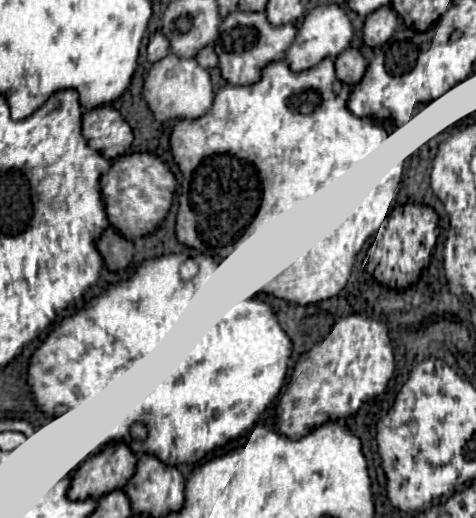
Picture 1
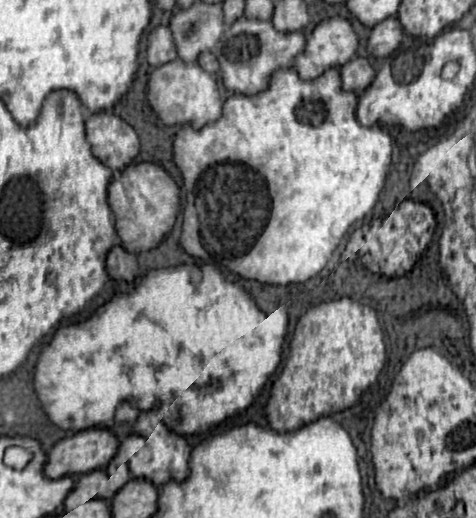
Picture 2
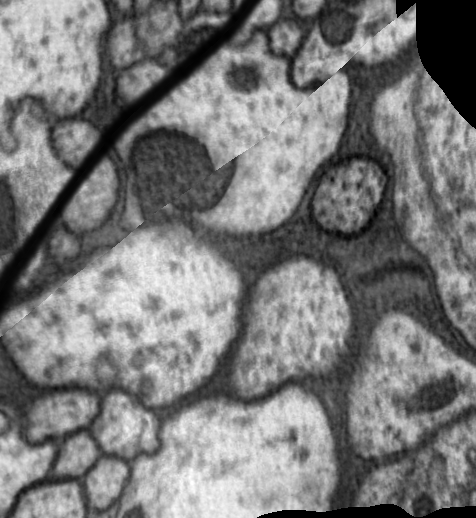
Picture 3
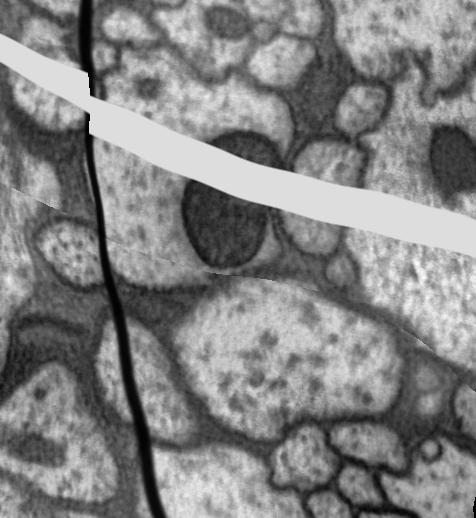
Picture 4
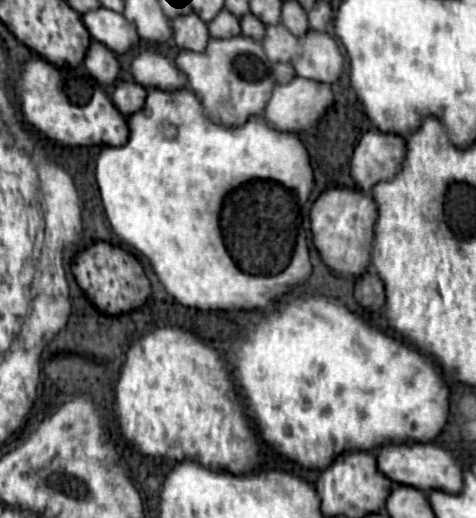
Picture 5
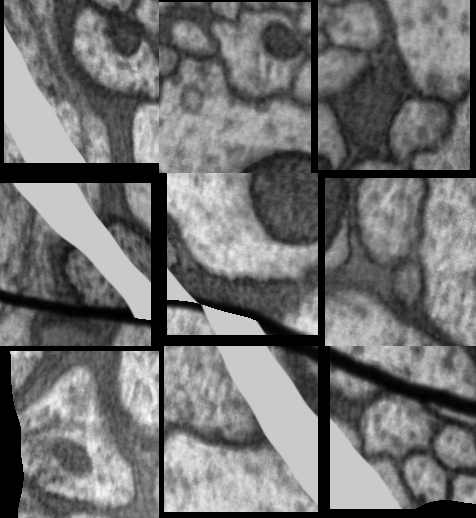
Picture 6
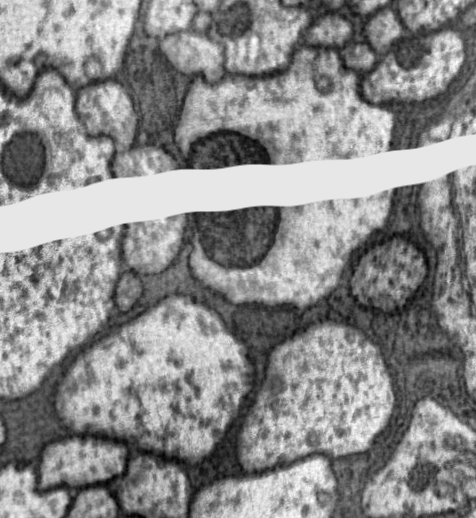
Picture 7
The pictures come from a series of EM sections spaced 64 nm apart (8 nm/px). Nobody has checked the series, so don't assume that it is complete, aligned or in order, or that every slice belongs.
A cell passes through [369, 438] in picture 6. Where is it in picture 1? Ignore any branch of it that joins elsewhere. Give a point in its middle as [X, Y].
[154, 490]

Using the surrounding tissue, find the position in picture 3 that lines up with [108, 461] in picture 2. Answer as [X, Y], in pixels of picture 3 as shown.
[92, 421]

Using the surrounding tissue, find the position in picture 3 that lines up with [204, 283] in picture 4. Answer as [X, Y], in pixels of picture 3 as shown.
[203, 235]

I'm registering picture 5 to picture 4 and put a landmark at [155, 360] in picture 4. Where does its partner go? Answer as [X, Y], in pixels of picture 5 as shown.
[211, 380]

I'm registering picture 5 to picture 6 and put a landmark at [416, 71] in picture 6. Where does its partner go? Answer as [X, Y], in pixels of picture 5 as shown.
[373, 106]

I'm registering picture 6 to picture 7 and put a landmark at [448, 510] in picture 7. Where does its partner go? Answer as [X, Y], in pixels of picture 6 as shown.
[50, 496]

